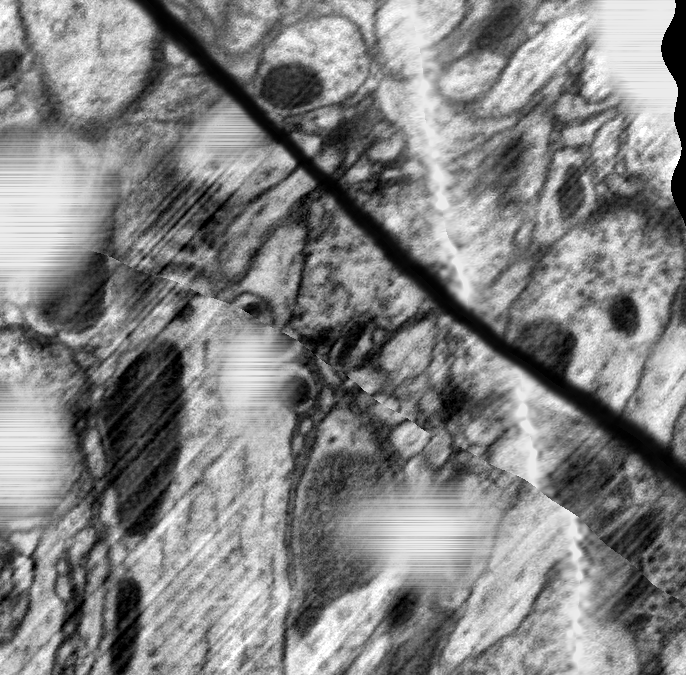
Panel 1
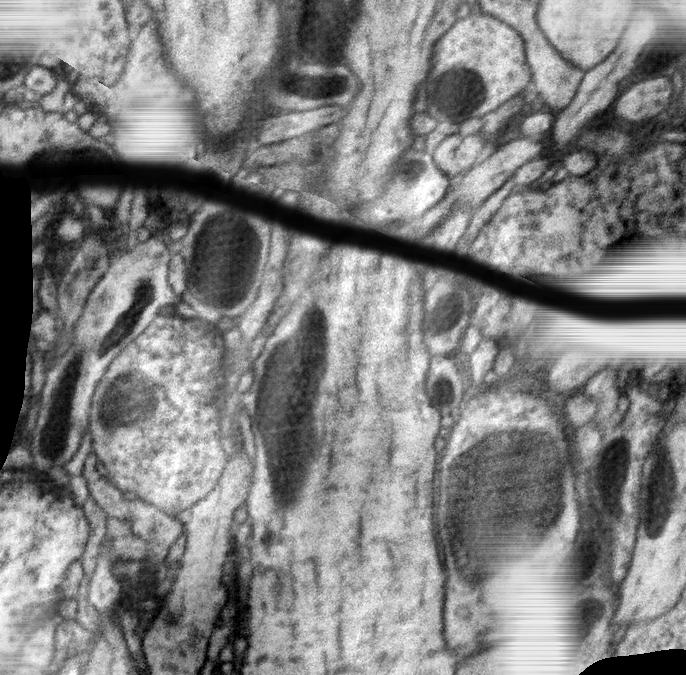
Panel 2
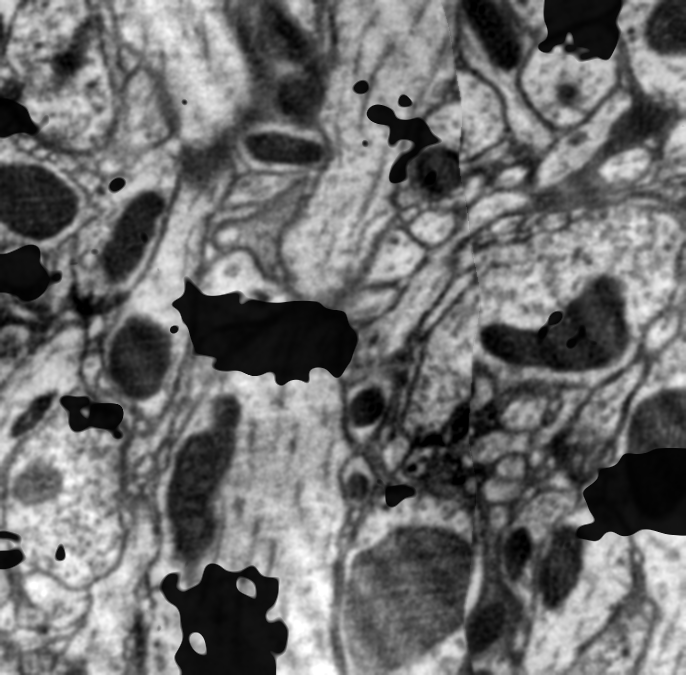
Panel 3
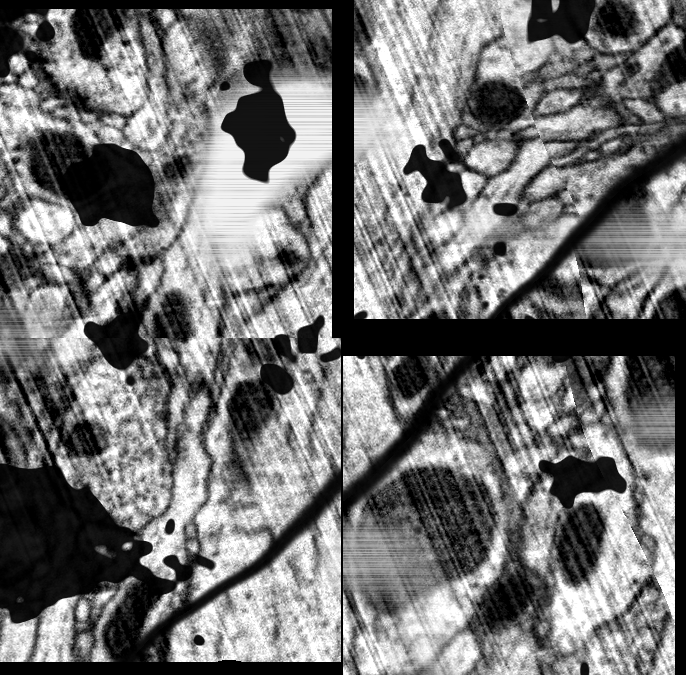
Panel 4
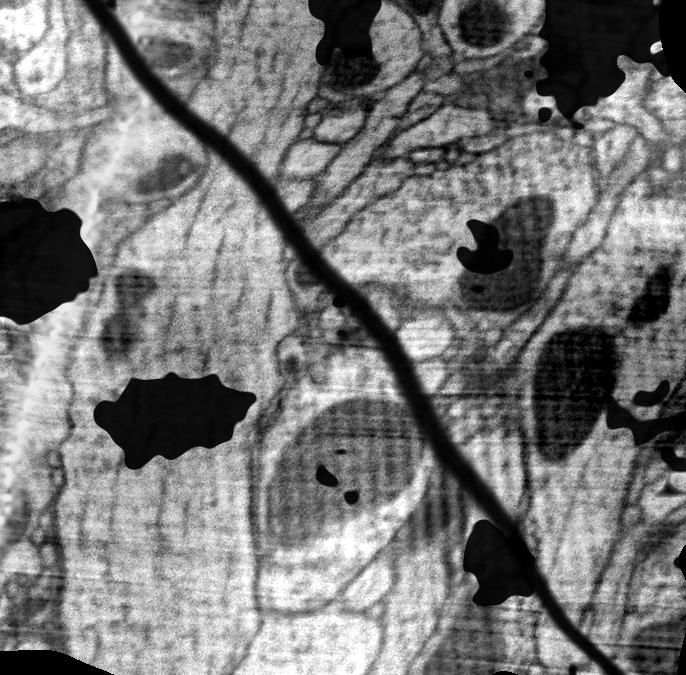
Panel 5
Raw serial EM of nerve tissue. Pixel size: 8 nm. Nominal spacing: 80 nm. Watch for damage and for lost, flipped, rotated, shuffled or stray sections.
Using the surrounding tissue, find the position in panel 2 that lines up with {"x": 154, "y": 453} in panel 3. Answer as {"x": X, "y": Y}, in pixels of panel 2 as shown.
{"x": 243, "y": 361}

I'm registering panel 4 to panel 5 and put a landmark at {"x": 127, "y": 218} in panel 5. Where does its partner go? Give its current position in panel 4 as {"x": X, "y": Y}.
{"x": 234, "y": 303}

